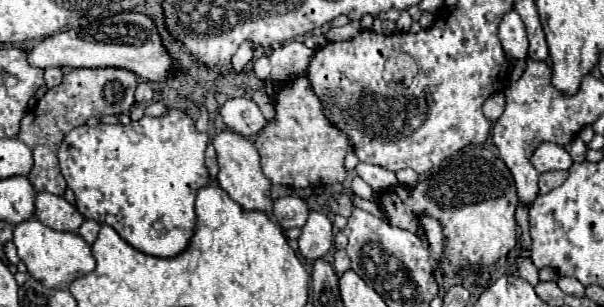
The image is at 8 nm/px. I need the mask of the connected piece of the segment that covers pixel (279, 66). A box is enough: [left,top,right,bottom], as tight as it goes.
[254,40,314,80]

